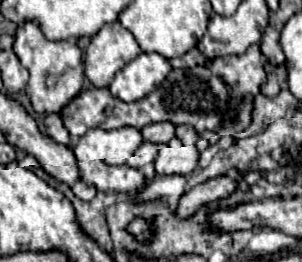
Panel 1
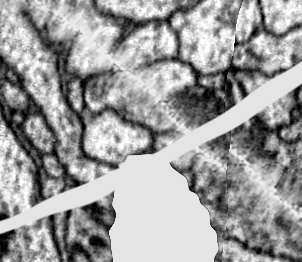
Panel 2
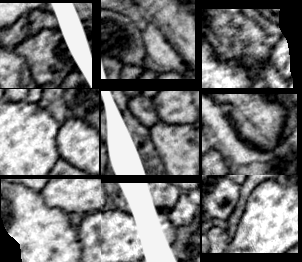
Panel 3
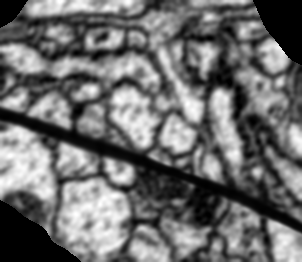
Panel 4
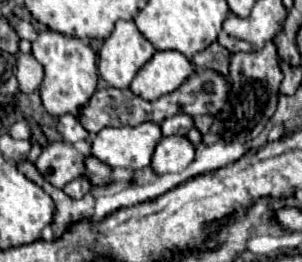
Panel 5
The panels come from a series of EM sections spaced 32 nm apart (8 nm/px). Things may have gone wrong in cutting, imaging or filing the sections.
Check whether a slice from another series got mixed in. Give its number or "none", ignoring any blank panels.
none

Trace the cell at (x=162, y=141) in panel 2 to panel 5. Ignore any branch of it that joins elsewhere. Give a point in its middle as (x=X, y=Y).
(x=176, y=125)

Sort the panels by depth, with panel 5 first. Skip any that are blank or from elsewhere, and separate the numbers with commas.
5, 3, 4, 1, 2

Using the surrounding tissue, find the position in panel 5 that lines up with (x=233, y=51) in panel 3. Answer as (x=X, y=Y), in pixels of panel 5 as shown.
(x=206, y=232)

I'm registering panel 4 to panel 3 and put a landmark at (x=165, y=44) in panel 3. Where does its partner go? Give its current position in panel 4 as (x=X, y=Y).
(x=218, y=168)

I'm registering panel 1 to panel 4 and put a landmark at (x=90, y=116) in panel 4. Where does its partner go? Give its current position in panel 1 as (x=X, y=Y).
(x=76, y=119)

